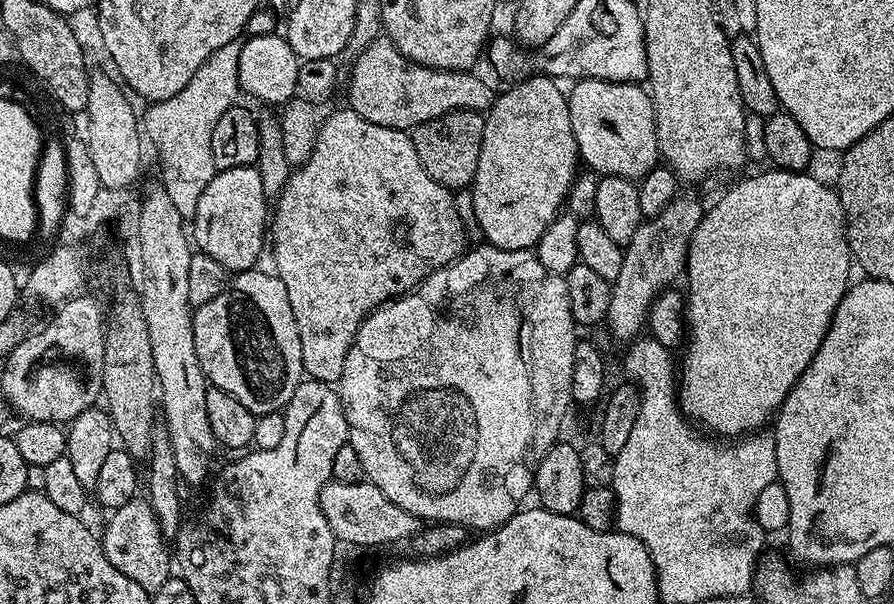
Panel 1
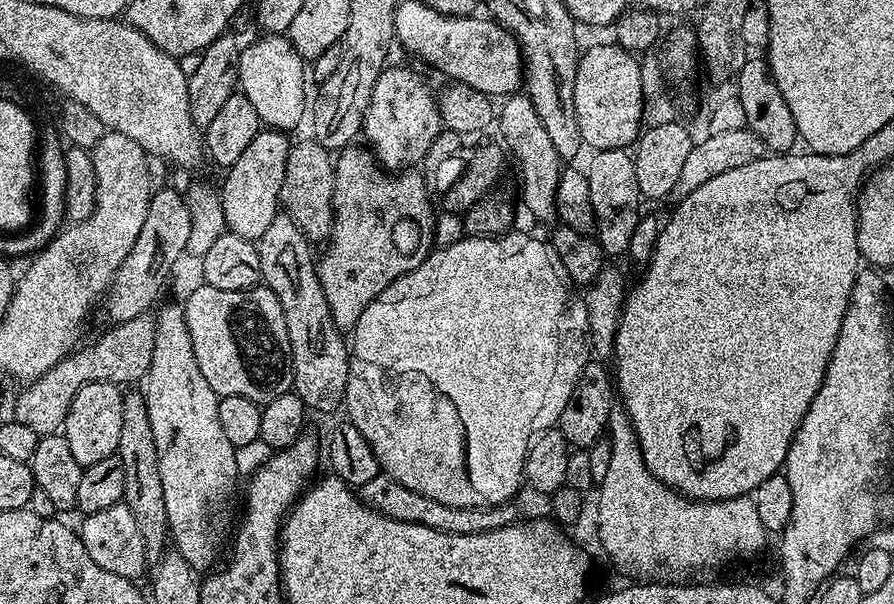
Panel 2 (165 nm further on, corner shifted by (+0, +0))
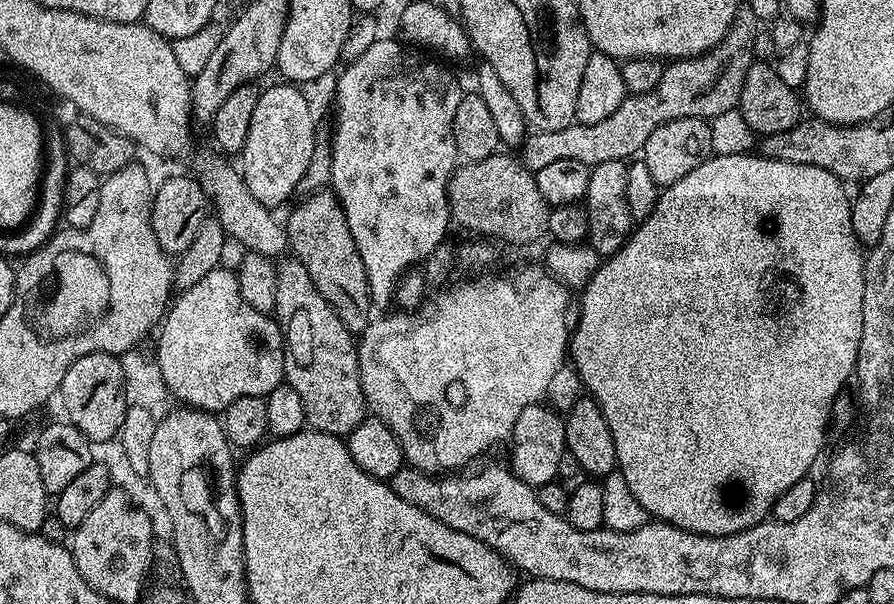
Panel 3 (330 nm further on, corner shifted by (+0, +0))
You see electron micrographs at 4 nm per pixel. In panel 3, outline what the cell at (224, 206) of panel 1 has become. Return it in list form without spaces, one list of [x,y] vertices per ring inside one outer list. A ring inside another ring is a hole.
[[[279,83],[261,91],[242,153],[242,175],[250,194],[254,194],[262,206],[273,210],[296,196],[298,182],[302,174],[306,174],[306,166],[310,166],[310,158],[314,154],[318,127],[307,98],[300,93],[303,91],[295,83]]]

